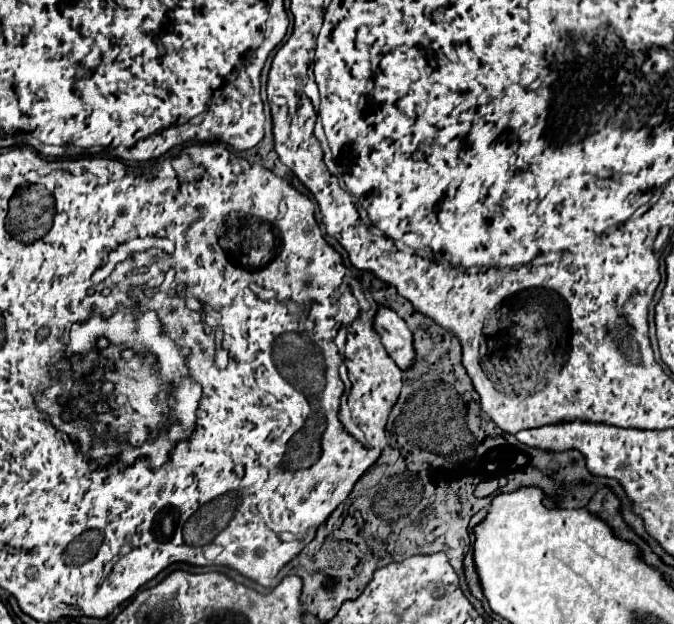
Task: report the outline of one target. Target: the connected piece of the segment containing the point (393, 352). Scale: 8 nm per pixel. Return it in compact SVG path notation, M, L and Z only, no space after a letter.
M380 306L374 316L374 330L380 334L386 352L400 368L408 368L410 362L414 362L412 332L394 310Z

